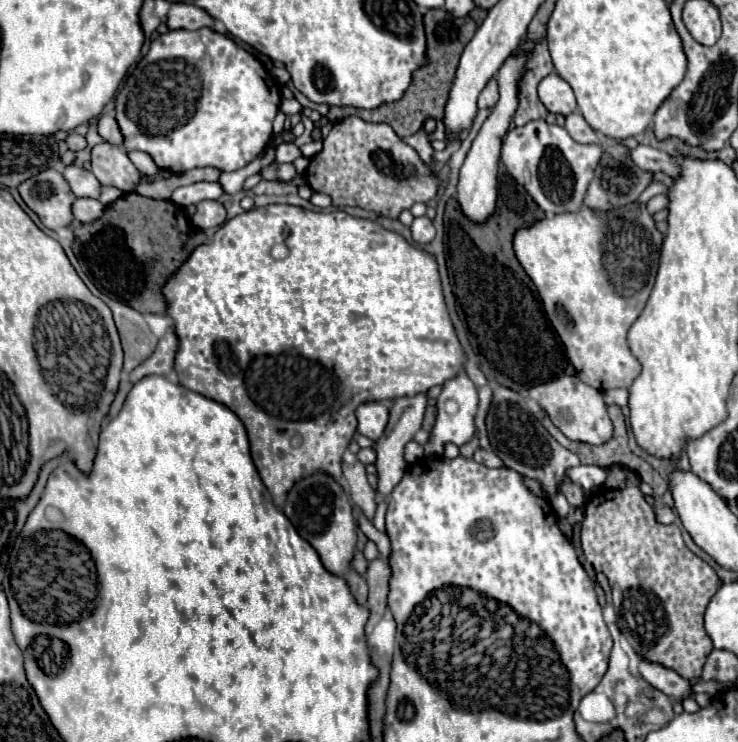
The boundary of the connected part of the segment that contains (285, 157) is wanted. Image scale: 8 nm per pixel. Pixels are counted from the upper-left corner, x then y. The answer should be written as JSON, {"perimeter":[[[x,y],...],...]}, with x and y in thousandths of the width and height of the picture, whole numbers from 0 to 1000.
{"perimeter":[[[379,193],[374,198],[374,217],[379,217],[379,220],[393,220],[409,210],[407,201],[398,193]]]}

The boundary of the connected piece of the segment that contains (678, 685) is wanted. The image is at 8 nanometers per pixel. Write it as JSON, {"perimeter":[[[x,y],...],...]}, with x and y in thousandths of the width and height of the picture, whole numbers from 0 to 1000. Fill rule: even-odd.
{"perimeter":[[[867,888],[867,910],[889,929],[902,937],[913,937],[919,945],[935,937],[935,920],[916,910],[916,904],[905,904],[905,899],[894,899],[894,894],[878,894],[878,888]]]}

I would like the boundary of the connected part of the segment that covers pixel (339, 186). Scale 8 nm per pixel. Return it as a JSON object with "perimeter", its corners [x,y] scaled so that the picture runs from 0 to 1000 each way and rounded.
{"perimeter":[[[469,158],[447,174],[439,201],[420,214],[415,244],[425,257],[444,260],[453,279],[491,279],[539,295],[561,274],[580,274],[596,252],[588,230],[550,195],[523,166],[496,166],[485,158]]]}

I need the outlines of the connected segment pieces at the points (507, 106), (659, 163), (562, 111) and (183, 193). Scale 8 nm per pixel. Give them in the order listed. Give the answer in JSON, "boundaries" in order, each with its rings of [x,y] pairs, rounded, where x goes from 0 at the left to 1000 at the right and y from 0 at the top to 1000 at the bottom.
{"boundaries":[[[[710,53],[702,63],[699,71],[694,71],[683,88],[675,96],[675,120],[678,120],[678,136],[667,147],[664,158],[656,163],[648,185],[640,193],[640,201],[623,228],[621,249],[618,249],[618,271],[623,274],[623,284],[634,290],[637,298],[642,301],[659,301],[661,290],[672,284],[672,268],[675,268],[675,217],[678,217],[678,201],[680,201],[680,187],[688,179],[694,160],[699,155],[702,144],[702,112],[710,104],[713,96],[713,82],[718,80],[721,69],[726,63],[726,55]]],[[[864,195],[864,198],[854,201],[851,212],[873,230],[897,230],[908,239],[916,239],[921,233],[916,217],[908,209],[902,209],[892,201],[883,201],[878,195]]],[[[753,98],[737,104],[729,115],[729,131],[737,144],[751,155],[772,155],[780,150],[780,131],[775,117]]],[[[260,247],[260,249],[252,249],[252,252],[241,252],[236,260],[233,260],[233,271],[247,276],[247,279],[255,279],[255,276],[266,276],[276,268],[298,268],[304,260],[301,249],[298,247]]]]}

